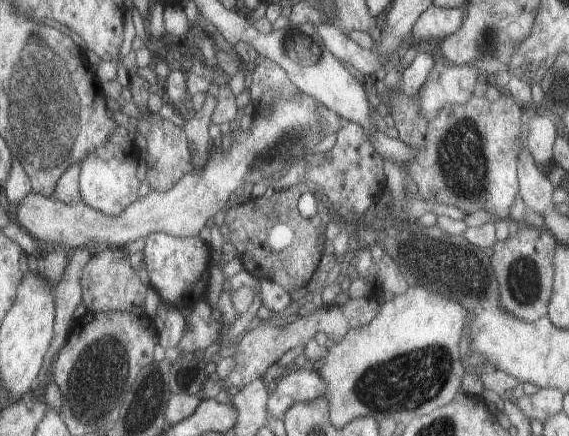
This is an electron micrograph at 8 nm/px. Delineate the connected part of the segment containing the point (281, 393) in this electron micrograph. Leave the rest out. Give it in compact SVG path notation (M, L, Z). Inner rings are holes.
M311 368L295 370L289 376L281 378L275 392L269 396L267 408L271 416L281 418L289 406L297 402L311 402L325 394L327 394L327 384L323 382L323 376L317 370Z

